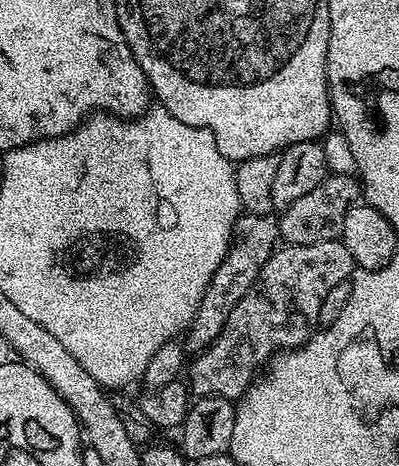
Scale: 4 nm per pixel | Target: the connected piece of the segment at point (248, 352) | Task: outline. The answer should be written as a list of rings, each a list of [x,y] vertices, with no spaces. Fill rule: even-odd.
[[[339,239],[317,241],[313,245],[296,247],[283,245],[272,251],[269,261],[259,268],[259,275],[253,281],[249,293],[245,293],[245,297],[241,297],[241,301],[233,305],[229,321],[225,321],[225,329],[221,329],[214,341],[192,358],[195,359],[192,363],[190,360],[189,390],[192,396],[216,395],[232,401],[242,400],[243,394],[255,382],[261,369],[268,366],[272,356],[288,349],[302,347],[311,338],[317,327],[315,322],[323,311],[323,302],[330,297],[334,287],[341,286],[343,282],[344,286],[352,278],[355,270],[355,262],[349,249],[345,249],[345,245]]]

